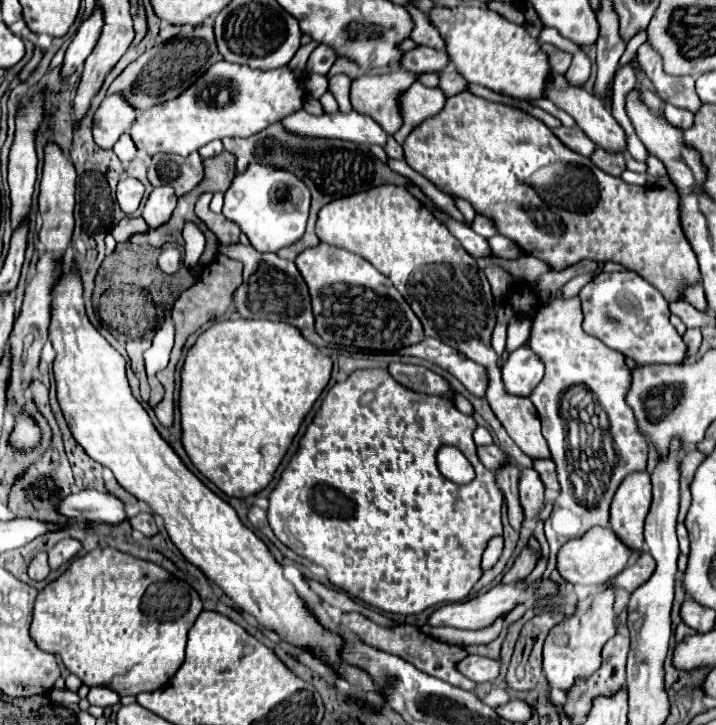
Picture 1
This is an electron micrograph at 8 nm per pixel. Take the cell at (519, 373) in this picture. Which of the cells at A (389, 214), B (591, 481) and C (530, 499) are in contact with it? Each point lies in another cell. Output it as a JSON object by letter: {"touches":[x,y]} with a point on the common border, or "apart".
{"A":{"touches":[507,390]},"B":{"touches":[543,365]},"C":"apart"}

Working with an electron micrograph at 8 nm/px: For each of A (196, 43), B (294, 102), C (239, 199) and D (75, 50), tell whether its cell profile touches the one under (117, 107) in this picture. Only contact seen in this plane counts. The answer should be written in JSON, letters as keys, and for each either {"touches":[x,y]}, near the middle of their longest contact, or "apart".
{"A":{"touches":[124,100]},"B":{"touches":[133,122]},"C":"apart","D":"apart"}

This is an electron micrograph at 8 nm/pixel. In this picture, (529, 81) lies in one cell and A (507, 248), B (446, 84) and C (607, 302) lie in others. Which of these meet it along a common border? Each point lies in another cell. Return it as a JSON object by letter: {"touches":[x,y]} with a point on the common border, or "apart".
{"A":"apart","B":{"touches":[461,76]},"C":"apart"}

